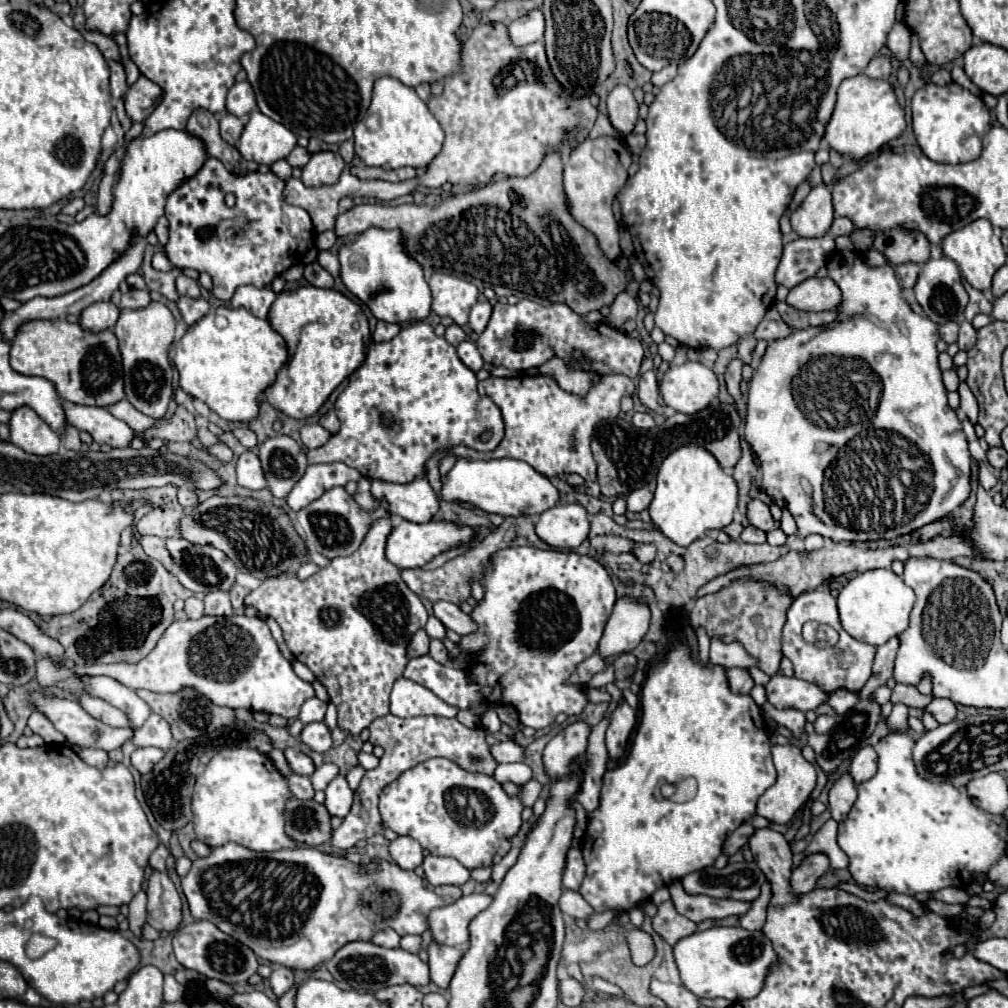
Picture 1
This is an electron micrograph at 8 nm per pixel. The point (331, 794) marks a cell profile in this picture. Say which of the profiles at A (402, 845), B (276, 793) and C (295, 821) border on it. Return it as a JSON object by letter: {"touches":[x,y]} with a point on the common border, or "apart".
{"A":"apart","B":"apart","C":{"touches":[327,810]}}

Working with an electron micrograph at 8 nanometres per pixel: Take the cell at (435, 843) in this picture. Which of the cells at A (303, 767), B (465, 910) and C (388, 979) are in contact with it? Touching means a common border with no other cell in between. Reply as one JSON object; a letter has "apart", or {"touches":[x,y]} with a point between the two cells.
{"A":"apart","B":"apart","C":"apart"}

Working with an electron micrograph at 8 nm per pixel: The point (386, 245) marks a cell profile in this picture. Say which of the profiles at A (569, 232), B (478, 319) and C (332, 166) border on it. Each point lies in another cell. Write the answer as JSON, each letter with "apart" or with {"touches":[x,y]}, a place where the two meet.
{"A":{"touches":[401,239]},"B":"apart","C":"apart"}

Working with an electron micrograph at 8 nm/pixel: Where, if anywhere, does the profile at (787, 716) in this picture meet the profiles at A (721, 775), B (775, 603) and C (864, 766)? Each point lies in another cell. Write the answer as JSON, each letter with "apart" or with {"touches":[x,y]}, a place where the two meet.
{"A":{"touches":[762,713]},"B":"apart","C":"apart"}

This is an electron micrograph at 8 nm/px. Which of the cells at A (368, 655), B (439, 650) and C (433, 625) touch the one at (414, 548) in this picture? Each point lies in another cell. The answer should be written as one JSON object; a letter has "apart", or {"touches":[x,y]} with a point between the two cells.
{"A":{"touches":[385,548]},"B":"apart","C":"apart"}

